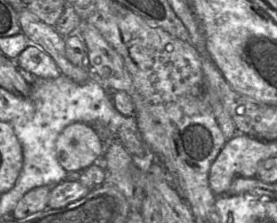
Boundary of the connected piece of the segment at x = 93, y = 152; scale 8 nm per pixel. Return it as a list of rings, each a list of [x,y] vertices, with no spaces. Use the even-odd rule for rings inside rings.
[[[75,122],[59,134],[55,148],[58,162],[67,172],[82,172],[103,157],[106,145],[92,126]]]

